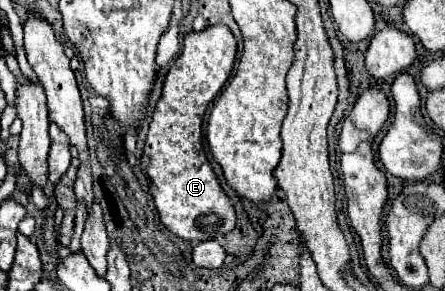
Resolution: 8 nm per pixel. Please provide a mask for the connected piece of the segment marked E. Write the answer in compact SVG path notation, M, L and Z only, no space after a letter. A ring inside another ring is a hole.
M225 25L187 33L183 51L165 77L163 95L157 101L149 123L141 169L149 179L149 191L161 223L185 241L209 241L235 227L235 209L207 161L201 133L207 105L229 79L235 55L237 41Z

